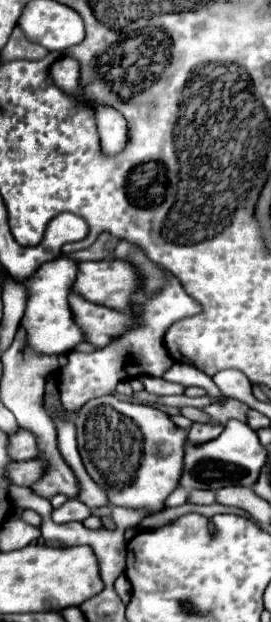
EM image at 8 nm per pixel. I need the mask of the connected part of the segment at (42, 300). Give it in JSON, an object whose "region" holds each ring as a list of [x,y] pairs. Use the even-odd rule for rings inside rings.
{"region":[[[61,256],[57,260],[45,262],[37,270],[37,274],[25,282],[25,286],[29,288],[29,300],[20,326],[27,332],[27,341],[33,350],[45,354],[65,354],[67,350],[73,350],[77,344],[85,340],[83,330],[79,330],[77,324],[73,324],[71,306],[67,300],[75,274],[77,274],[77,262],[73,258]]]}

